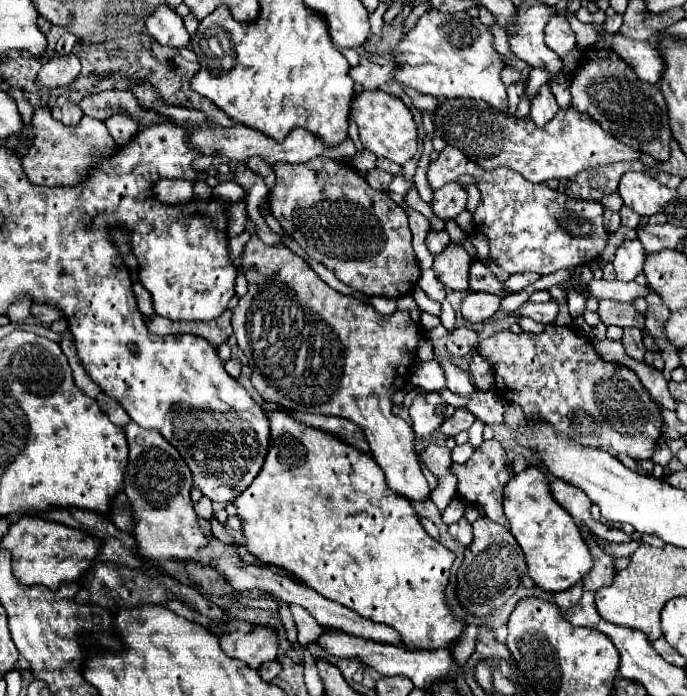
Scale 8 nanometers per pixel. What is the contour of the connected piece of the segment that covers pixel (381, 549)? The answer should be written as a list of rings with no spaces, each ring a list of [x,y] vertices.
[[[272,410],[272,412],[268,412],[268,418],[270,418],[270,430],[272,432],[270,432],[270,452],[266,456],[264,468],[256,476],[254,484],[250,484],[250,488],[246,492],[242,492],[242,496],[238,496],[238,500],[234,500],[234,506],[238,508],[238,518],[242,520],[244,548],[248,550],[248,554],[258,558],[262,564],[288,570],[304,586],[316,590],[324,598],[330,598],[330,600],[354,610],[362,618],[368,618],[372,622],[380,622],[380,624],[394,628],[402,636],[402,642],[410,650],[450,648],[460,638],[460,634],[464,630],[464,622],[454,616],[452,608],[448,606],[446,594],[444,594],[444,590],[448,586],[448,578],[450,578],[450,568],[454,564],[456,554],[452,550],[448,550],[446,546],[442,546],[436,538],[426,534],[426,530],[422,528],[418,514],[416,514],[414,506],[410,504],[410,500],[406,500],[404,496],[400,496],[388,488],[382,468],[374,462],[374,458],[370,454],[362,454],[362,452],[350,448],[348,444],[342,444],[342,440],[334,440],[334,436],[326,436],[326,432],[314,432],[314,428],[300,426],[284,410]]]

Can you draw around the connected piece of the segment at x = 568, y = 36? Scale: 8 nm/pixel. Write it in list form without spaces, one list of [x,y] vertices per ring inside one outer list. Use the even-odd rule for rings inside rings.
[[[554,14],[554,16],[548,20],[548,24],[546,24],[546,28],[544,28],[544,34],[546,34],[546,38],[544,38],[544,40],[546,40],[546,46],[548,46],[550,50],[554,50],[560,58],[566,56],[566,54],[574,48],[576,34],[572,32],[570,24],[566,22],[566,18],[560,16],[560,14]]]

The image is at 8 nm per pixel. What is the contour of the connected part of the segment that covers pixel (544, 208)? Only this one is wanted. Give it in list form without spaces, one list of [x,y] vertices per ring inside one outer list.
[[[450,146],[428,164],[428,182],[434,190],[462,174],[472,176],[480,190],[480,204],[472,214],[474,226],[488,238],[490,258],[506,272],[552,274],[570,266],[584,266],[602,254],[608,230],[602,222],[604,206],[600,202],[570,198],[552,190],[546,182],[530,184],[516,172],[510,172],[510,168],[482,170],[472,160],[466,160],[458,148]]]

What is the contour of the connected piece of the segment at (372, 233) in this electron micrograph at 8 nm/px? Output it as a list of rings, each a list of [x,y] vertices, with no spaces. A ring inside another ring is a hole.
[[[314,158],[304,164],[278,164],[274,172],[276,184],[268,194],[270,212],[282,230],[296,240],[312,260],[332,270],[340,282],[368,296],[400,298],[414,290],[420,278],[420,266],[412,250],[408,216],[386,192],[374,190],[356,168],[326,158]]]

